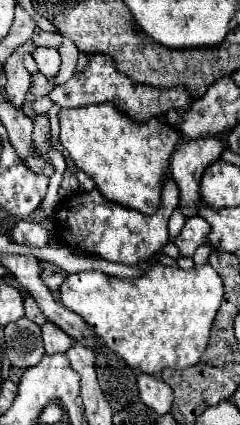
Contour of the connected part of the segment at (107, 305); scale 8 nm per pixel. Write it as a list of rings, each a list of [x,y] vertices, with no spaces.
[[[157,263],[133,279],[119,279],[101,271],[73,273],[59,287],[59,299],[67,309],[81,315],[127,365],[157,375],[167,367],[183,369],[199,361],[223,299],[223,283],[209,263],[193,269]]]

